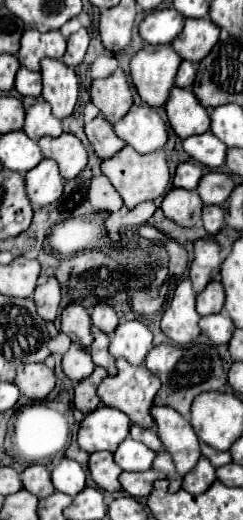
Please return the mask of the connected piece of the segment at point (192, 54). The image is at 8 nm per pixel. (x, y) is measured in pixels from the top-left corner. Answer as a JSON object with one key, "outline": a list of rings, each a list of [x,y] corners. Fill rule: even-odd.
{"outline":[[[187,18],[181,34],[171,42],[173,50],[189,62],[201,62],[219,40],[219,26],[209,18]]]}

